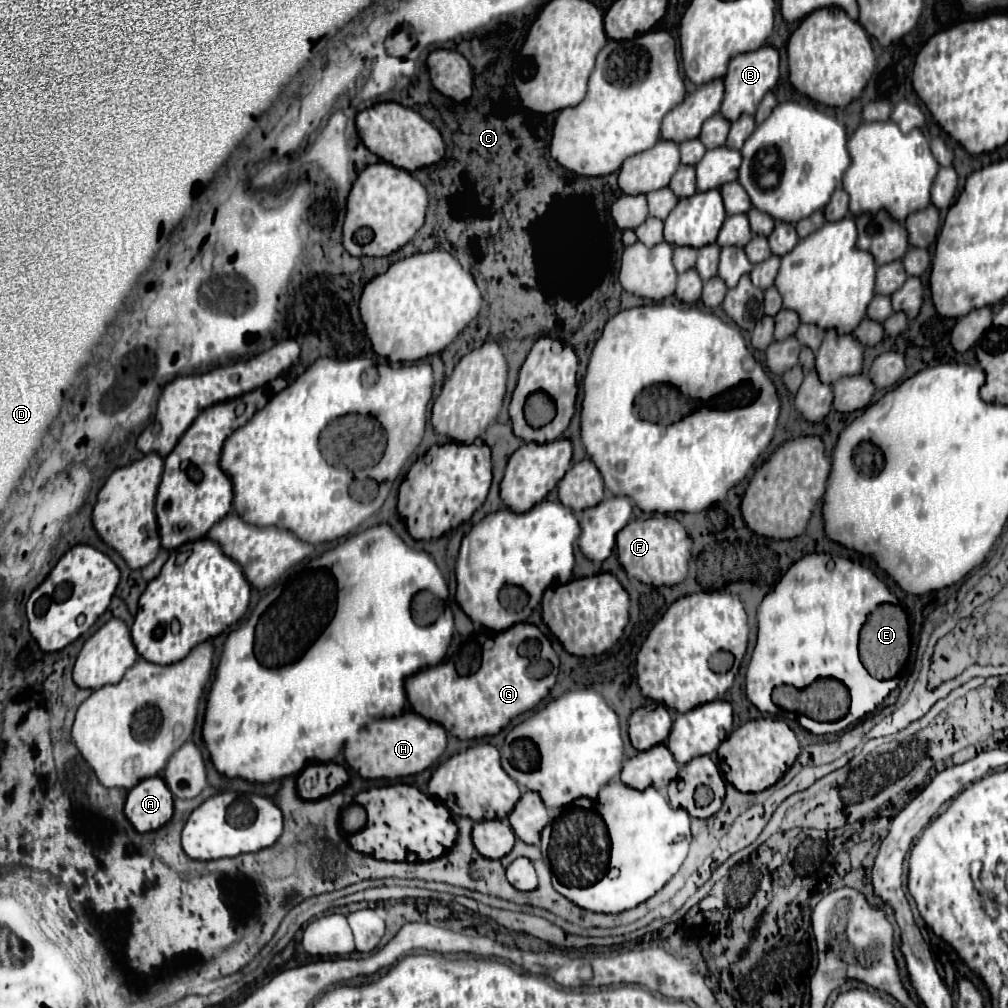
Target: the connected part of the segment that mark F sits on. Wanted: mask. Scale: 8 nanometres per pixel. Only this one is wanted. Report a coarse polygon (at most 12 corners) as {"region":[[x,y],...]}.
{"region":[[669,516],[631,520],[617,534],[629,578],[685,580],[691,540]]}

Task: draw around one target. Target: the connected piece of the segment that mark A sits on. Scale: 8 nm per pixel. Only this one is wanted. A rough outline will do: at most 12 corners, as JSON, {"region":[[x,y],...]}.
{"region":[[145,778],[129,794],[125,816],[153,832],[173,816],[163,778]]}

